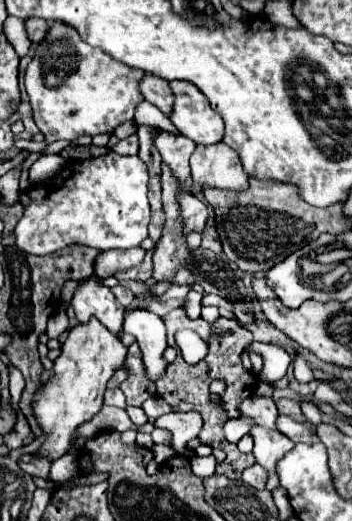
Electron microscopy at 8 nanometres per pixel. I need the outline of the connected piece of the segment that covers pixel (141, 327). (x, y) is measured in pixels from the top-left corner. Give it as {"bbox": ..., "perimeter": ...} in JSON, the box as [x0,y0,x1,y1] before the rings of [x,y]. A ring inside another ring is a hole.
{"bbox":[124,309,168,383],"perimeter":[[[138,309],[136,313],[132,313],[124,319],[124,331],[132,333],[136,337],[136,341],[142,349],[146,377],[156,383],[168,365],[162,357],[164,349],[168,347],[164,321],[146,309]]]}

